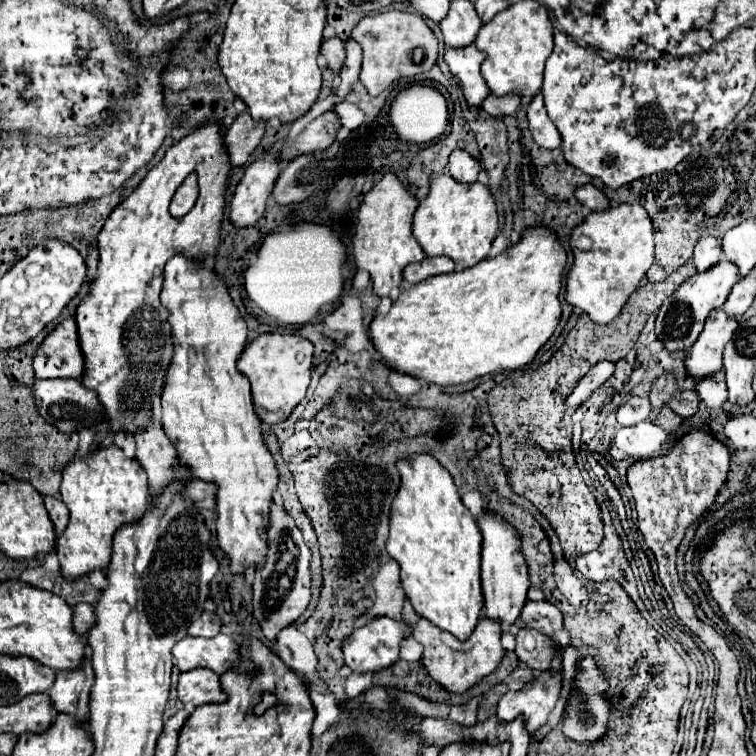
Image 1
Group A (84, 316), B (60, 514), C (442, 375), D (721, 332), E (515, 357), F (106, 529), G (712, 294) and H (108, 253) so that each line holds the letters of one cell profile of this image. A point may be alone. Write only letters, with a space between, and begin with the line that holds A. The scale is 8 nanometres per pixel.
A H
B
C E
D
F
G

